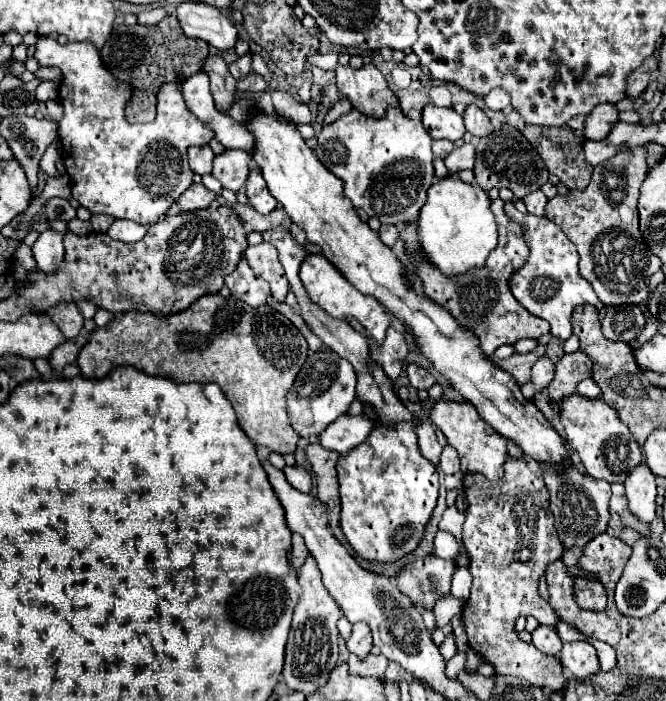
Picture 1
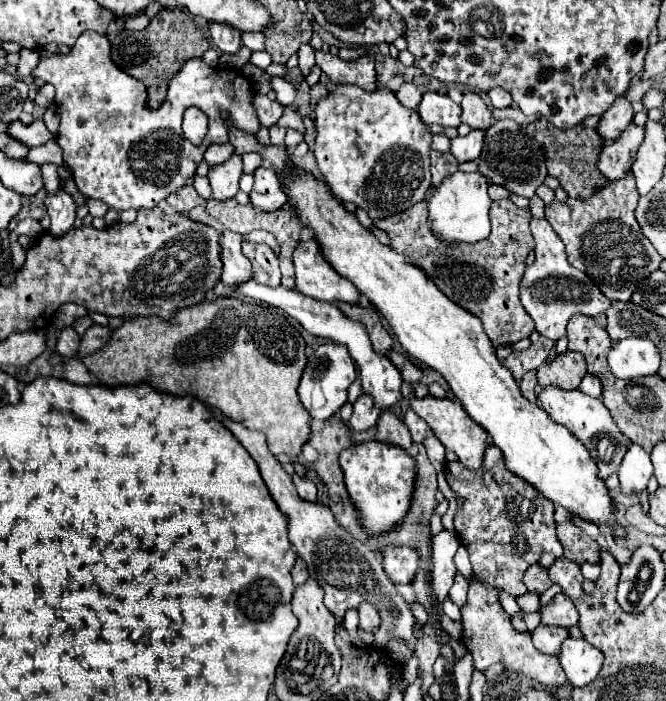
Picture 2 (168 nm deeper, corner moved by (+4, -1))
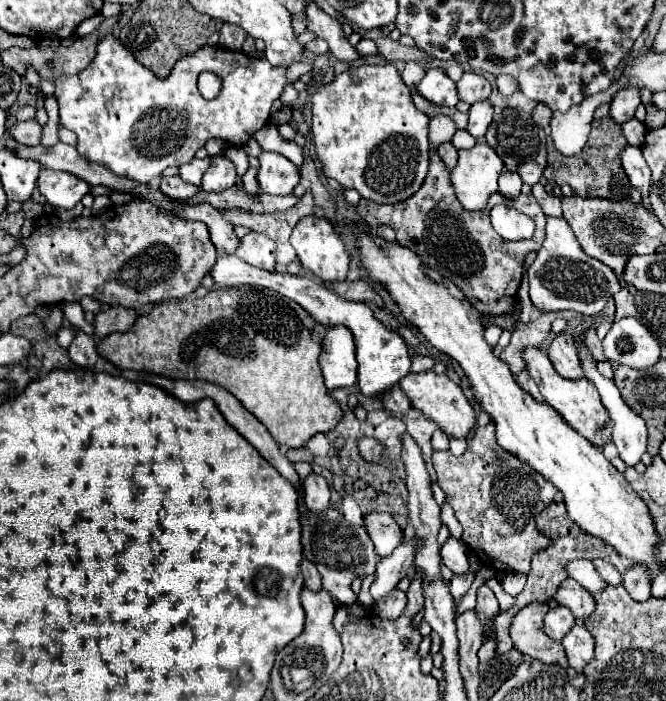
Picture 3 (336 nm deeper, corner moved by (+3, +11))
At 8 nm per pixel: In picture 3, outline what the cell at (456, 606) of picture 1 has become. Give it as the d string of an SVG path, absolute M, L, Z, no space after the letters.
M447 538L447 542L441 546L441 560L453 574L461 574L469 570L465 550L467 546L461 540L453 540L453 538Z

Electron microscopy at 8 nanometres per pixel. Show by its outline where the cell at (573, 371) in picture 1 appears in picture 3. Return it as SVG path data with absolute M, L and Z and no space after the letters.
M561 332L559 336L555 336L547 356L555 366L557 374L561 374L563 378L583 378L581 360L577 356L577 342L571 334Z

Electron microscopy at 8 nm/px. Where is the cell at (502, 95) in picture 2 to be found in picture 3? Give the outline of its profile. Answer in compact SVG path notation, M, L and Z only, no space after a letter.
M499 74L497 76L497 88L503 96L511 96L519 86L517 86L517 80L513 80L513 76L507 76L507 74Z

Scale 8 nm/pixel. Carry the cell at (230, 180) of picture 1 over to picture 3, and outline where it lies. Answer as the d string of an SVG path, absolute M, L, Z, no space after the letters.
M221 154L221 156L213 156L213 164L205 172L201 188L205 192L221 192L235 186L235 180L237 180L235 164Z

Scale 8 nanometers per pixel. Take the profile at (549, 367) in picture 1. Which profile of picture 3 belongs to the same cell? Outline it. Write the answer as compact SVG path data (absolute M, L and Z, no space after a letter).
M523 370L523 372L519 372L515 378L517 378L517 384L519 384L525 392L529 392L535 400L543 400L543 398L541 398L541 394L539 394L537 384L535 384L535 380L529 376L529 372L525 372L525 370Z

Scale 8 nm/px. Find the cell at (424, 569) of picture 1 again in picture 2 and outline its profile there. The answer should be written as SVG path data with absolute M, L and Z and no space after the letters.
M386 546L382 566L392 582L412 582L418 568L418 552L408 546Z

